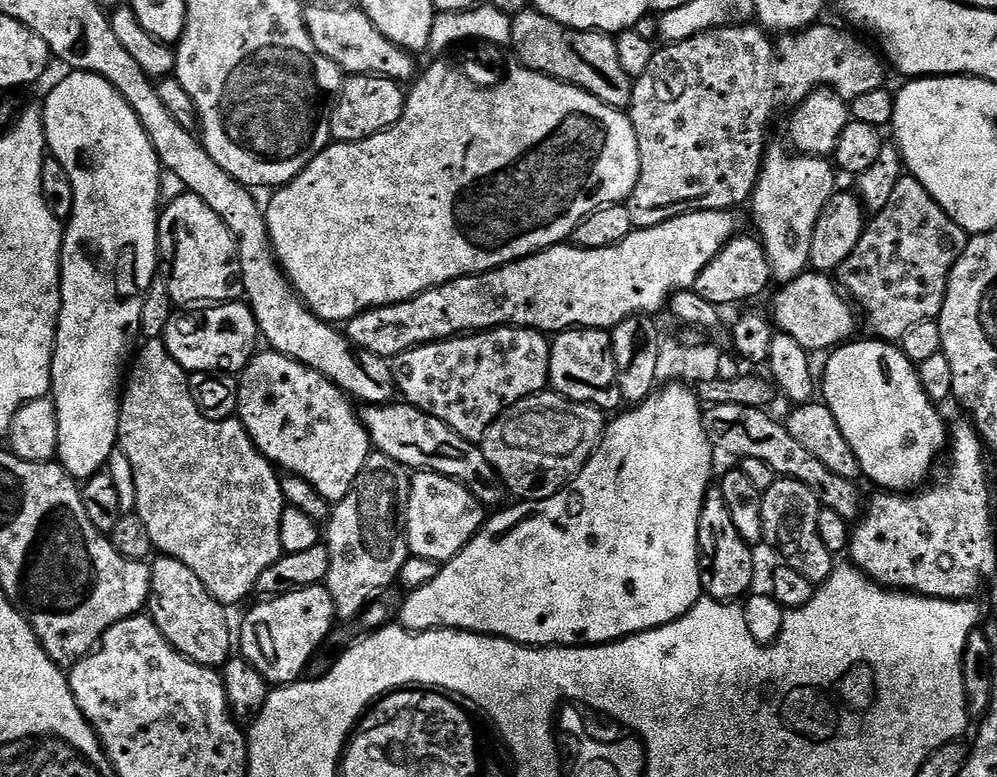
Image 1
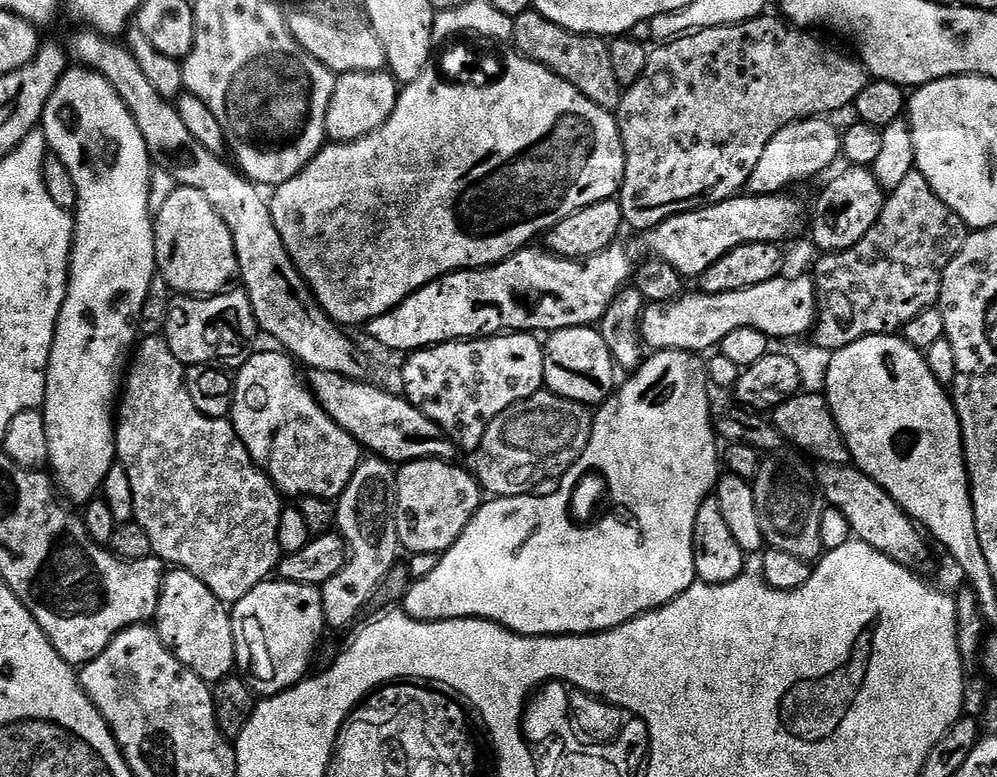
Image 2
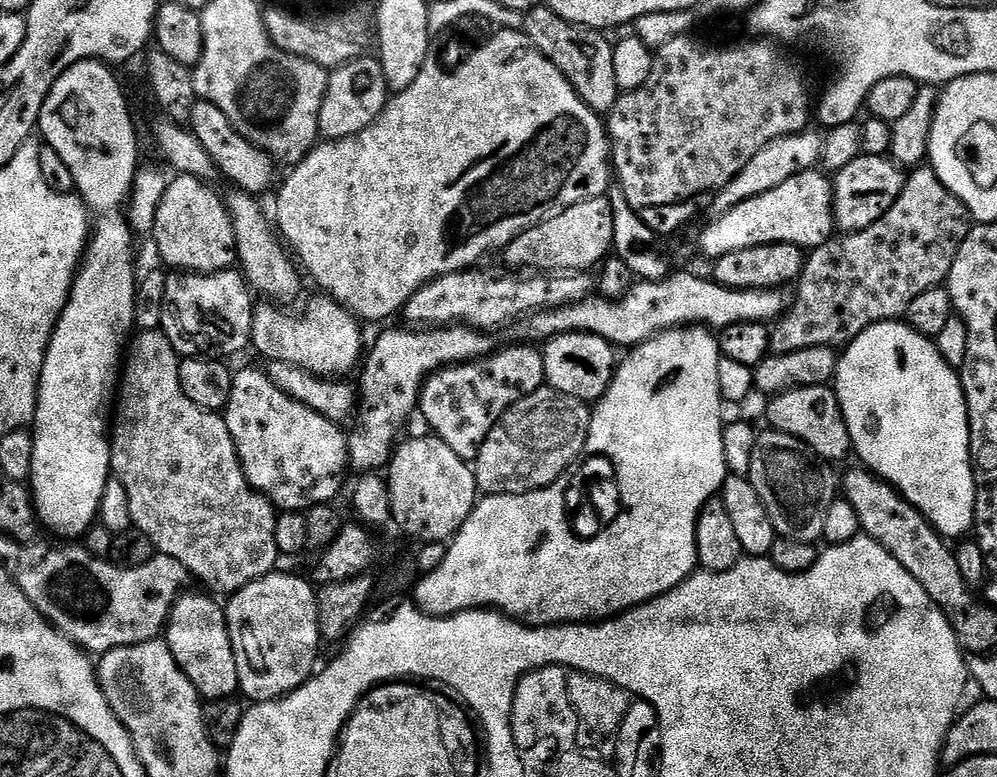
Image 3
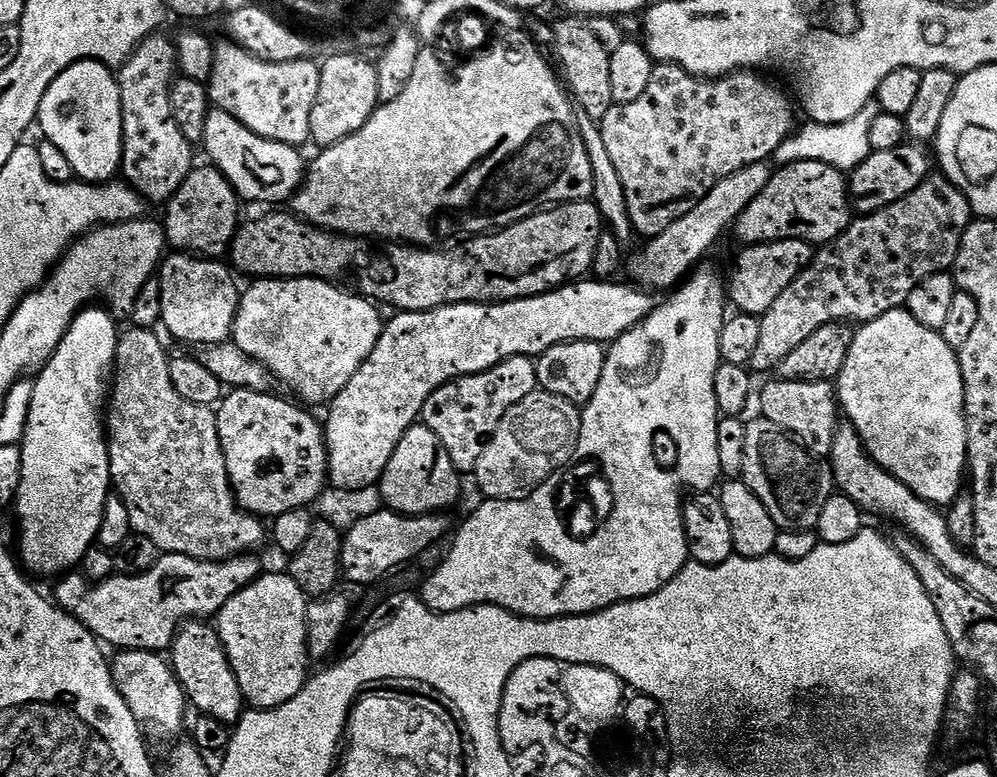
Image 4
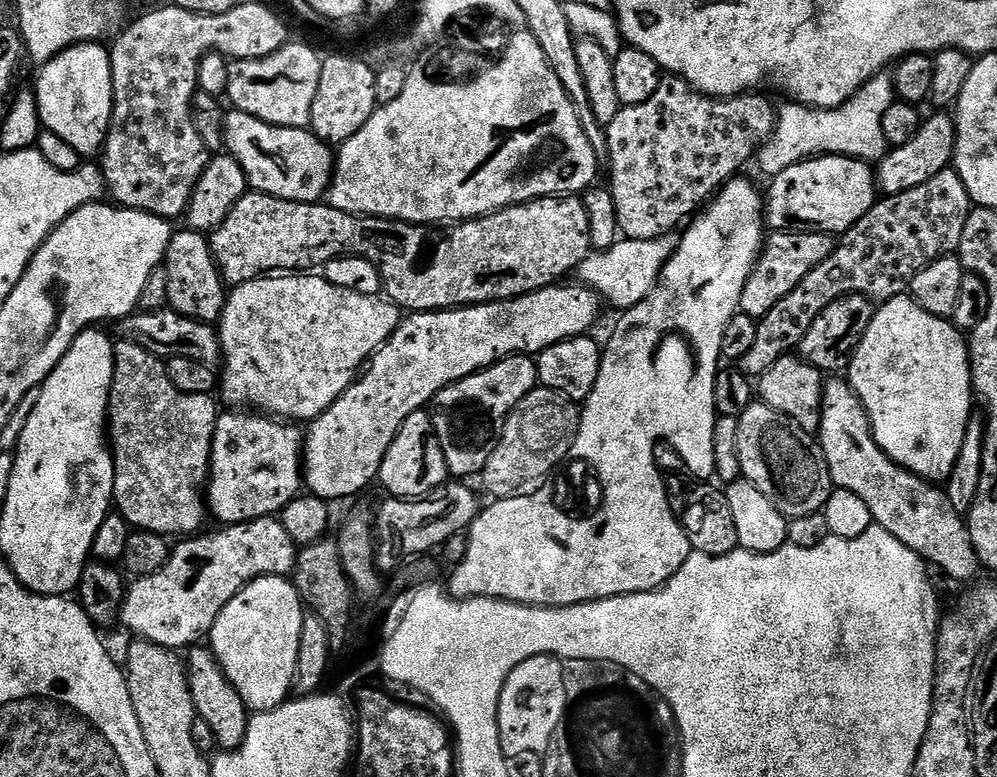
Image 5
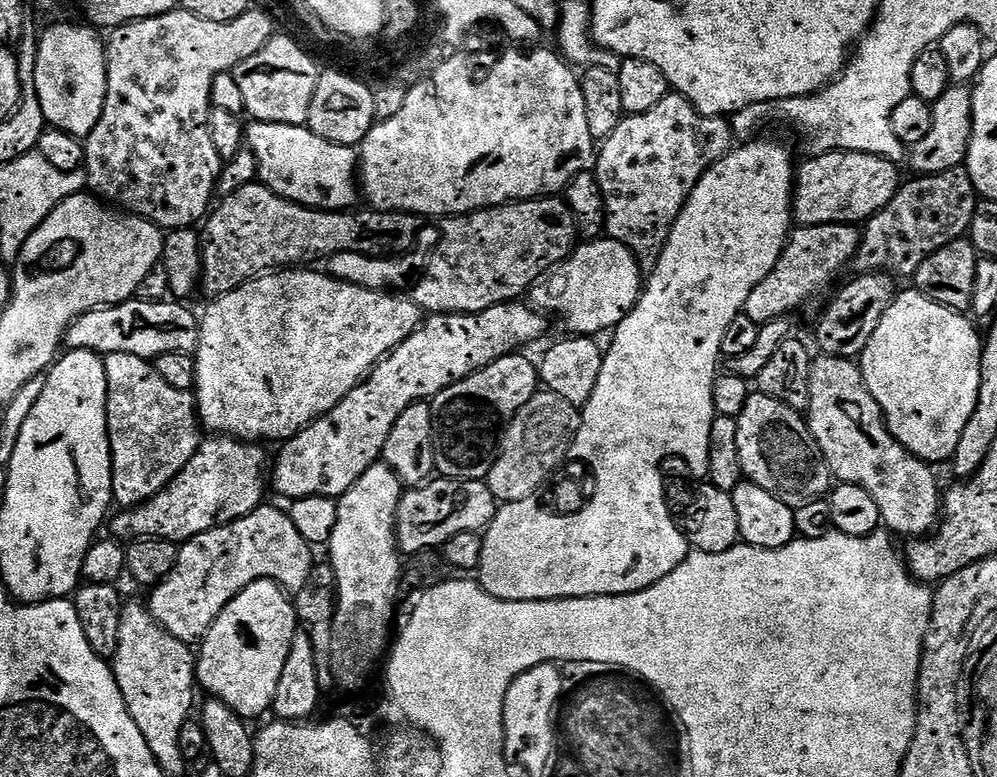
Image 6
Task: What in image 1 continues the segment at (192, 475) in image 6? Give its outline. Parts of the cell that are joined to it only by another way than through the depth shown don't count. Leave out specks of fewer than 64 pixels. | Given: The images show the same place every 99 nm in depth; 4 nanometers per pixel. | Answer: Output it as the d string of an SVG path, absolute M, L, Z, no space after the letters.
M271 350L257 351L244 371L239 373L238 379L238 419L256 443L256 449L277 469L285 468L285 473L301 476L329 502L346 498L373 451L372 440L353 401L337 384L330 382L330 378L318 374L318 370Z

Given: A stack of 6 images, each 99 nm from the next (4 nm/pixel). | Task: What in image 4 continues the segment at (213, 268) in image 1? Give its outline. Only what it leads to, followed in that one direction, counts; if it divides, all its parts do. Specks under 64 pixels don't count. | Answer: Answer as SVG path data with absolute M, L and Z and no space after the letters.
M215 166L193 167L192 173L172 199L167 201L162 227L167 243L173 249L205 258L220 258L231 249L232 240L242 223L242 201L234 186Z

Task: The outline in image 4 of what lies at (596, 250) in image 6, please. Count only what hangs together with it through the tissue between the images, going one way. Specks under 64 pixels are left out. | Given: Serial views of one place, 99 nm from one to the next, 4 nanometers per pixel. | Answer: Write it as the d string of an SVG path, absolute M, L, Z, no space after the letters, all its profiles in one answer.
M767 163L751 164L730 174L730 178L722 178L722 182L718 182L718 186L714 186L714 190L710 190L710 194L706 194L706 198L702 198L702 202L698 202L690 214L682 214L678 222L666 226L662 234L651 237L645 243L648 245L630 260L631 279L648 290L675 289L697 267L696 262L719 240L720 235L735 225L746 206L750 206L750 202L754 202L754 198L766 190L773 173L773 169L768 167Z

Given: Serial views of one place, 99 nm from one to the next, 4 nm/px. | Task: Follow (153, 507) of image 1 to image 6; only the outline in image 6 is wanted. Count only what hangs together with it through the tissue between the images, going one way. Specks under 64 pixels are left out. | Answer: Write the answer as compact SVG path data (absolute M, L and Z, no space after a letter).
M110 354L104 357L108 383L108 437L112 451L112 499L121 509L137 508L154 498L184 469L200 449L202 425L196 414L196 397L192 392L174 390L158 374L155 363L134 354Z

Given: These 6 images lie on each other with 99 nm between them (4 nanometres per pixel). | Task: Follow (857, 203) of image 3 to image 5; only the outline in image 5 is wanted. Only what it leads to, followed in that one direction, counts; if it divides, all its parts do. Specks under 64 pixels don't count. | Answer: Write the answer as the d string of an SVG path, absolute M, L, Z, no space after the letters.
M944 110L937 111L932 115L936 116L930 117L929 120L927 117L921 123L918 134L914 134L914 138L910 138L910 142L906 142L906 146L892 148L888 155L879 161L878 167L875 169L876 182L879 191L884 196L914 190L914 186L922 186L922 182L930 182L930 178L934 178L953 163L956 155L955 119Z

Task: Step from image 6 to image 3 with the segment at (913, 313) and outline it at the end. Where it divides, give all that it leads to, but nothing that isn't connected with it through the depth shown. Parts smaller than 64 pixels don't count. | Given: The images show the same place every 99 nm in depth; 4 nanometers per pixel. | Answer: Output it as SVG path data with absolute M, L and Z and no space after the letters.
M883 320L880 324L870 326L862 334L855 336L852 343L843 349L843 352L836 365L834 391L852 439L852 452L860 455L859 463L879 479L891 484L905 500L910 501L932 523L932 527L941 536L952 542L967 537L973 531L976 522L976 479L972 473L968 407L964 397L964 388L960 385L959 371L948 365L946 358L936 348L935 339L923 336L921 332L915 332L908 323L900 320Z

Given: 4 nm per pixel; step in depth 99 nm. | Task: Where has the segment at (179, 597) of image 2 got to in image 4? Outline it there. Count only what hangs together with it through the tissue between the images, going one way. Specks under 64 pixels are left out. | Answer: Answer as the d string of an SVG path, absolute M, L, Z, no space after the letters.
M204 618L185 620L172 639L170 663L172 672L184 688L187 703L191 707L193 704L196 712L210 714L210 718L218 718L218 722L229 726L239 724L246 711L246 701L215 623Z

